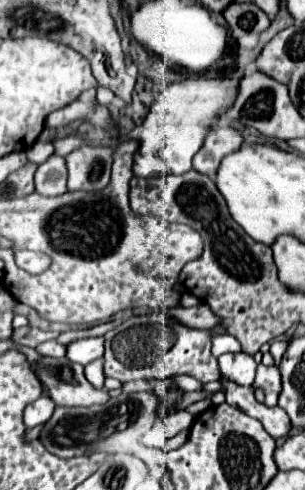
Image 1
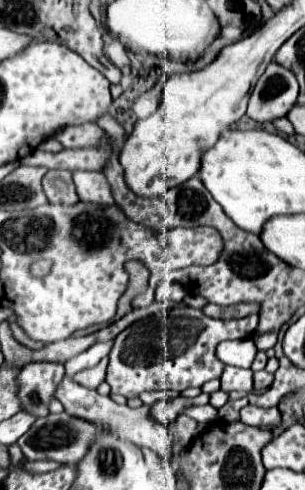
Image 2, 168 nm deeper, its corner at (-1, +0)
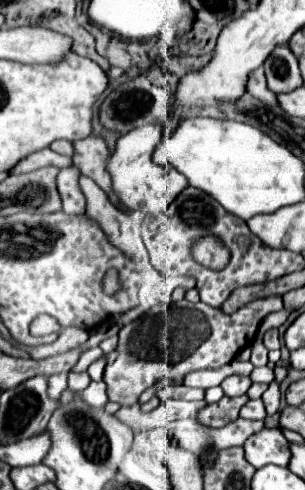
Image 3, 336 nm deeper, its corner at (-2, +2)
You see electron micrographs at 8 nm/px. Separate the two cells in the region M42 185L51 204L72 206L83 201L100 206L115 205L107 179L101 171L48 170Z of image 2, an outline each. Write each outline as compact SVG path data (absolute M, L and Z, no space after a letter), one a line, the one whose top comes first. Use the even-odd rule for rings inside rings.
M67 169L48 170L42 181L48 203L72 206L80 202L72 172Z
M78 169L72 172L72 177L80 201L100 206L115 205L103 172Z

